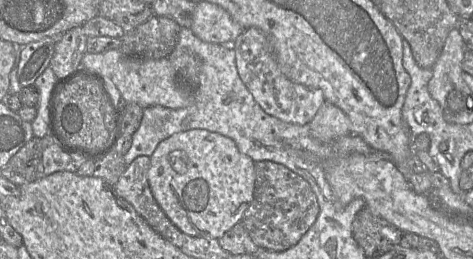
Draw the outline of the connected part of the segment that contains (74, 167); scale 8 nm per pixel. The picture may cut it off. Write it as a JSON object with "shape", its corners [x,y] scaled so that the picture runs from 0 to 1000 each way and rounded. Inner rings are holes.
{"shape":[[[97,521],[89,544],[89,610],[78,645],[76,691],[127,660],[156,664],[169,680],[197,676],[199,618],[135,583],[114,533]]]}

